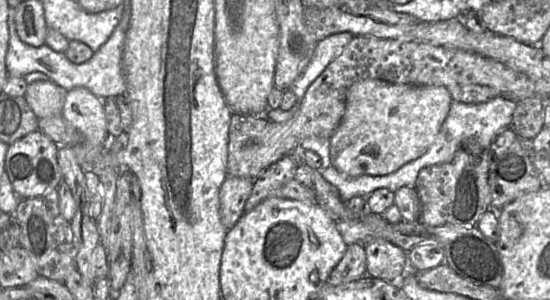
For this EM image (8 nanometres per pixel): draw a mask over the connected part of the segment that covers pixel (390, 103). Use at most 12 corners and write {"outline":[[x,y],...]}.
{"outline":[[355,82],[331,165],[382,176],[427,152],[444,86]]}

